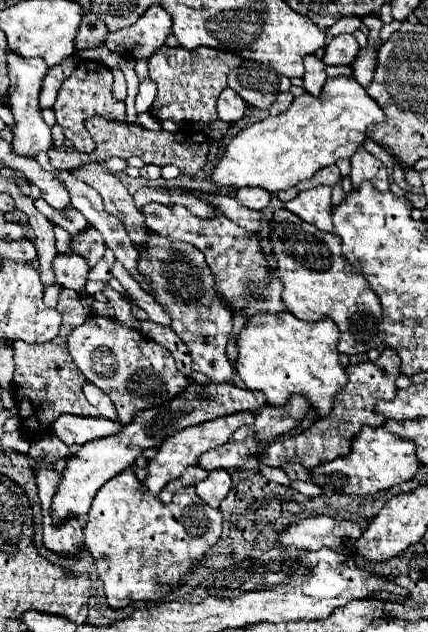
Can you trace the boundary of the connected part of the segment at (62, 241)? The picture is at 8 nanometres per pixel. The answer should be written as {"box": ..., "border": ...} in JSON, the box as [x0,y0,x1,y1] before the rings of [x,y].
{"box":[54,225,70,253],"border":[[[54,225],[54,235],[56,235],[56,249],[62,253],[66,249],[70,249],[70,233],[58,225]]]}

